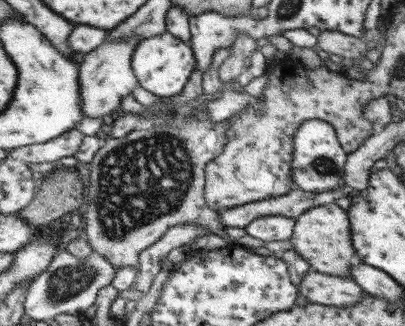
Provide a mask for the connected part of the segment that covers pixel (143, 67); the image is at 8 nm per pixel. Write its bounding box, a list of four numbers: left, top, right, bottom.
[132,31,198,98]

